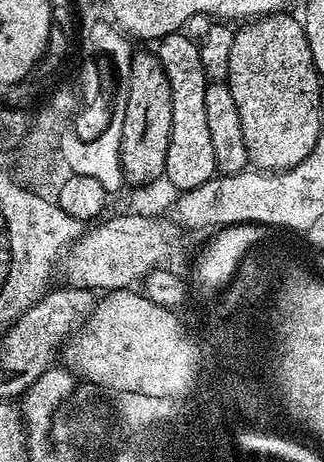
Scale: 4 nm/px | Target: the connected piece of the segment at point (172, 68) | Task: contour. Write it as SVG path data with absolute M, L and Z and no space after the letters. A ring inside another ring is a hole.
M184 31L172 32L162 36L155 44L159 62L163 62L163 70L167 70L167 82L171 82L171 138L167 146L164 179L170 180L178 193L190 192L195 186L203 186L203 182L218 175L215 146L211 146L211 130L207 130L207 113L203 103L207 60L202 45L185 35Z

